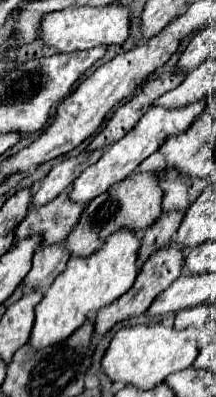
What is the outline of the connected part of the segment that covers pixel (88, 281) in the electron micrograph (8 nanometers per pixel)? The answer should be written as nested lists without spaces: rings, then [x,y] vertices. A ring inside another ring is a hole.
[[[118,229],[108,235],[104,245],[90,257],[70,257],[66,269],[54,279],[54,283],[44,293],[44,299],[36,307],[36,321],[30,335],[30,345],[38,351],[46,345],[60,343],[70,337],[88,317],[94,317],[98,309],[110,305],[120,295],[124,295],[138,275],[138,249],[142,239],[132,229]]]

